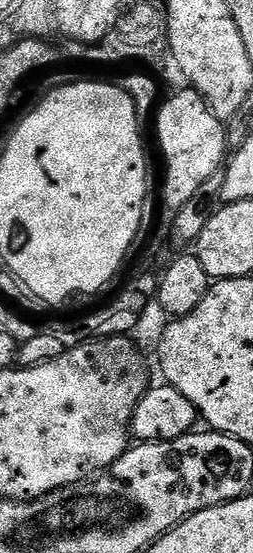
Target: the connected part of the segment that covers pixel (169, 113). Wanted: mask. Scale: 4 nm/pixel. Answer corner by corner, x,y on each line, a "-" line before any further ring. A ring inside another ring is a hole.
188,86
182,88
182,92
175,93
166,104
164,101
155,112
157,144
165,159
165,204
169,210
181,208
211,174
222,171
227,160
225,124
198,92

